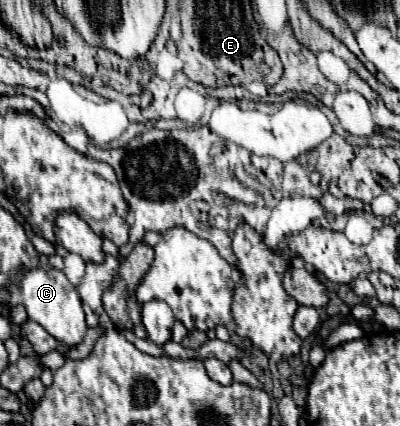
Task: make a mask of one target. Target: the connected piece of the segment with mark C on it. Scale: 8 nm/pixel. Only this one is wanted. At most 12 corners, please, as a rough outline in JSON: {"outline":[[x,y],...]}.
{"outline":[[28,270],[20,298],[28,318],[60,344],[88,326],[76,288],[60,270]]}

